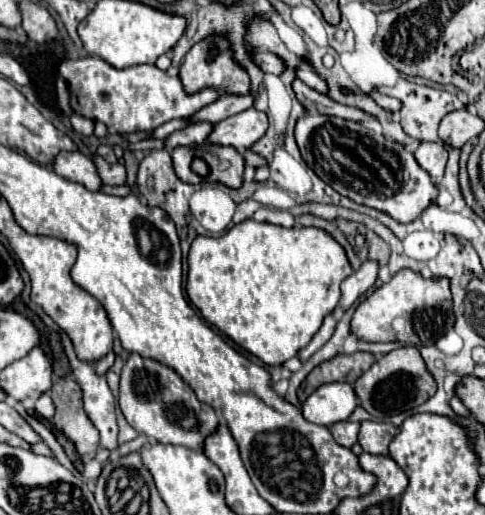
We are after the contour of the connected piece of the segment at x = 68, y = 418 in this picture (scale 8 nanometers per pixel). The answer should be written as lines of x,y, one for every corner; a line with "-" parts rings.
66,375
58,379
48,395
56,405
54,425
74,441
82,461
94,459
98,451
98,431
94,431
94,423
86,419
82,407
82,389
78,383
74,383
74,377

